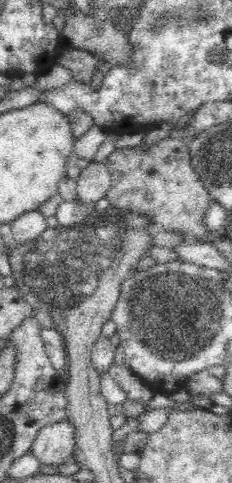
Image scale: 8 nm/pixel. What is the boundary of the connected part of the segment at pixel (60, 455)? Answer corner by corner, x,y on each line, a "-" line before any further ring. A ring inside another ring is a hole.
65,418
40,428
31,451
41,464
59,466
72,458
74,448
75,427

